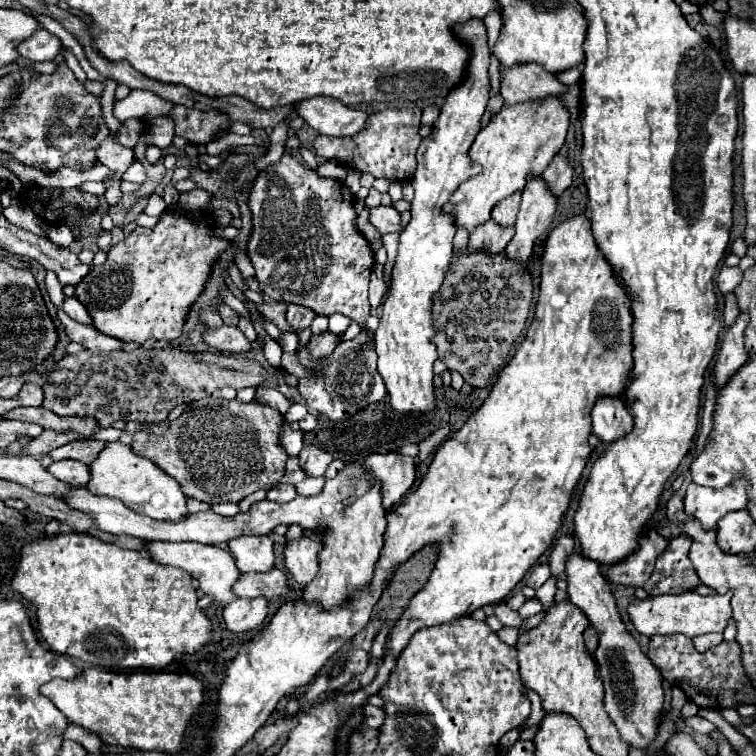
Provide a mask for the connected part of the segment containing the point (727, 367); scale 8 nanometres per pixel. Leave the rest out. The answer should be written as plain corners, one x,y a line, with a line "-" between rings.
740,312
736,322
724,328
722,346
716,356
716,366
714,366
718,388
722,388
728,382
728,378
748,360
748,352
744,348
744,328
746,326
748,326
748,316

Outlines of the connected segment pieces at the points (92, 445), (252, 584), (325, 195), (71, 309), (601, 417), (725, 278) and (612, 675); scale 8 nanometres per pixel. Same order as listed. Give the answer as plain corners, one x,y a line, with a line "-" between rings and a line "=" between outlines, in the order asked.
76,440
66,446
60,446
58,450
52,450
48,456
52,460
74,459
90,465
102,448
104,448
104,442
100,440
=
272,568
270,572
262,574
240,574
240,580
236,580
232,592
236,592
238,598
274,598
288,592
288,578
282,570
=
284,154
278,164
260,172
258,186
250,190
248,208
252,212
254,224
248,240
248,258
256,270
256,280
260,282
262,292
276,292
278,302
284,300
300,304
314,310
316,314
346,314
366,328
364,320
370,316
368,280
374,266
374,252
354,226
354,196
348,186
332,178
322,178
316,172
304,168
294,156
=
66,298
66,300
62,302
62,310
64,310
70,318
74,318
74,320
78,320
78,322
82,322
82,324
90,324
90,322
92,322
88,310
86,310
76,298
=
600,396
592,408
592,432
602,442
612,442
626,436
634,428
634,420
622,398
=
722,266
718,278
716,278
716,284
718,284
718,290
722,294
726,292
732,292
742,280
742,270
736,266
736,268
730,268
730,266
=
572,552
566,560
566,582
568,582
568,598
570,602
584,612
590,626
598,630
600,642
594,652
594,660
598,664
600,678
604,680
604,706
616,724
624,742
632,748
646,750
648,744
658,734
658,712
662,710
662,674
656,666
652,666
650,658
642,654
638,642
626,632
624,622
618,614
612,590
608,582
600,574
600,566
594,560
586,560
580,554

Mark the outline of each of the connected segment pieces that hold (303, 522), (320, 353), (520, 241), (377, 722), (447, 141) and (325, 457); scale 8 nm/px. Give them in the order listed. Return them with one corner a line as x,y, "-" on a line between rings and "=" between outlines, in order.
358,462
346,464
342,472
334,478
326,480
324,488
316,496
296,496
292,502
278,504
270,500
262,500
250,508
250,512
240,512
234,518
224,518
220,514
198,512
190,514
184,522
170,524
170,522
156,522
148,516
140,516
126,508
120,500
112,500
108,496
94,496
88,488
76,488
72,496
64,496
64,502
80,512
86,512
94,518
96,528
110,534
128,534
140,540
194,540
200,544
220,544
228,542
230,538
244,534
246,530
258,534
272,534
274,526
278,524
300,524
302,528
320,530
322,532
322,556
320,556
320,570
316,578
304,588
304,600
314,602
318,600
324,608
344,606
350,598
350,592
356,588
368,586
372,580
374,564
378,562
380,550
384,546
384,530
386,530
386,512
382,506
380,494
380,480
370,476
=
326,330
326,332
322,332
322,336
312,336
312,340
308,344
308,350
314,358
326,358
334,352
338,342
340,342
340,336
=
528,176
528,184
522,192
522,204
516,220
516,234
510,240
506,254
514,260
526,262
532,254
534,242
548,232
554,212
556,212
558,196
550,192
548,184
544,184
542,176
=
366,704
366,706
364,706
364,720
366,720
366,724
368,724
370,728
378,730
378,728
382,726
382,722
384,722
384,710
=
468,20
464,24
454,24
454,34
458,40
462,40
464,44
468,44
472,48
472,58
468,60
464,84
460,84
460,88
454,88
452,92
448,92
446,102
440,110
440,116
432,124
430,136
426,136
418,148
418,156
416,156
418,168
416,168
416,174
412,178
412,186
416,190
416,196
412,200
412,220
400,236
398,258
396,258
394,272
392,272
392,286
390,286
388,298
384,302
384,308
382,308
380,324
378,324
376,334
374,334
374,348
378,354
378,372
382,374
382,378
386,382
386,388
390,394
390,406
396,412
418,412
418,414
422,414
422,412
436,410
432,364
436,362
438,354
436,354
434,342
432,342
434,328
432,328
430,308
432,308
432,298
434,298
436,290
440,290
440,284
442,284
444,274
448,270
448,264
452,258
452,238
456,234
456,224
452,224
452,216
448,216
448,212
444,212
442,206
456,192
458,184
462,184
464,180
468,180
468,176
472,176
472,172
476,172
476,168
472,168
472,160
468,156
468,150
470,150
476,134
480,132
480,120
482,120
482,114
484,114
488,100
490,100
490,74
488,74
490,48
488,48
488,34
486,34
484,22
482,20
=
304,446
300,456
298,456
298,462
300,462
300,468
312,476
312,478
318,478
318,476
324,476
328,464
332,462
332,454
316,448
316,446

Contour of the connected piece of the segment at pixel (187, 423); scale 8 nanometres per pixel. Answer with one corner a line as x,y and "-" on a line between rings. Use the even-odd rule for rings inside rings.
208,396
204,400
196,400
190,404
190,410
178,416
164,436
152,436
148,432
136,432
132,440
132,448
136,454
150,458
158,464
166,474
176,478
182,486
182,492
190,498
198,498
208,504
216,502
240,502
248,494
278,482
284,476
286,452
278,444
278,434
282,426
282,414
270,406
260,404
258,400
240,402
240,400
224,400

